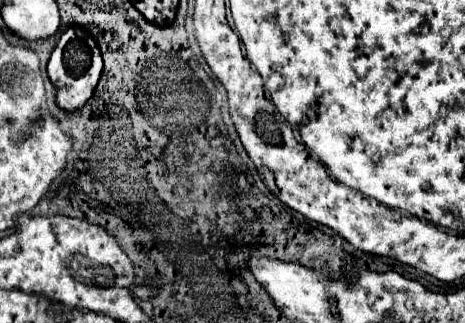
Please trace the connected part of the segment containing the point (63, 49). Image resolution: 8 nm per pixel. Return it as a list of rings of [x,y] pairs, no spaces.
[[[81,27],[63,29],[63,33],[51,53],[49,65],[47,65],[49,79],[55,87],[57,107],[61,107],[63,111],[77,111],[79,107],[83,107],[91,99],[91,95],[97,87],[101,69],[103,69],[103,59],[101,59],[97,43],[93,41],[93,35],[89,31],[83,31]]]

